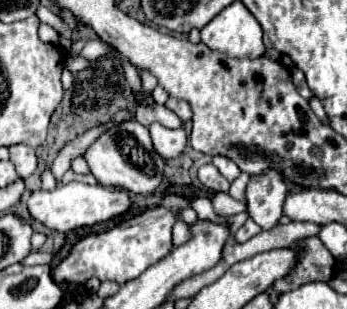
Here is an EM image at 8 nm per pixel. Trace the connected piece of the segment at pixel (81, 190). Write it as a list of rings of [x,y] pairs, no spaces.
[[[69,182],[69,184],[57,184],[55,190],[35,190],[31,192],[27,200],[29,214],[41,222],[43,226],[57,230],[57,232],[69,232],[83,226],[95,226],[101,222],[107,222],[129,208],[129,194],[125,190],[105,188],[105,186],[89,186],[81,182]]]

